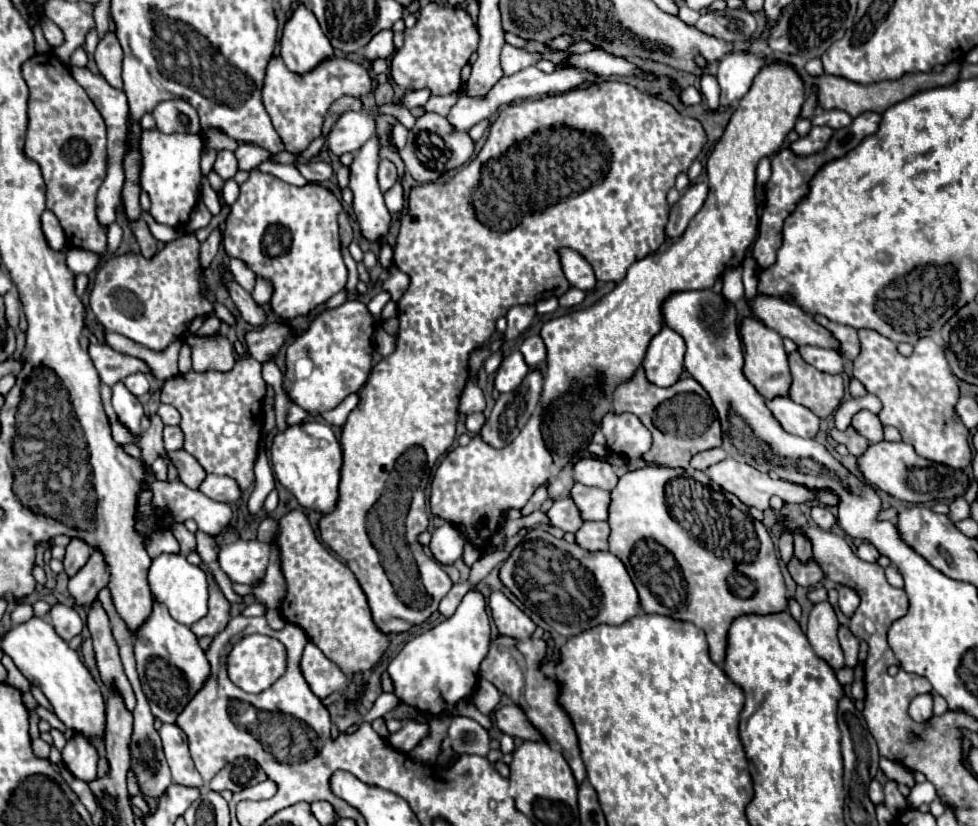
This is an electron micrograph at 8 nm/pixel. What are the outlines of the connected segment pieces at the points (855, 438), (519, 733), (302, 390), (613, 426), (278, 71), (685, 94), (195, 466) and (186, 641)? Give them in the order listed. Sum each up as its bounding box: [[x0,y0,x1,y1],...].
[[830,427,870,455],[494,703,544,741],[284,301,374,417],[600,413,652,461],[262,57,372,155],[680,87,702,105],[168,449,206,489],[134,601,210,723]]

